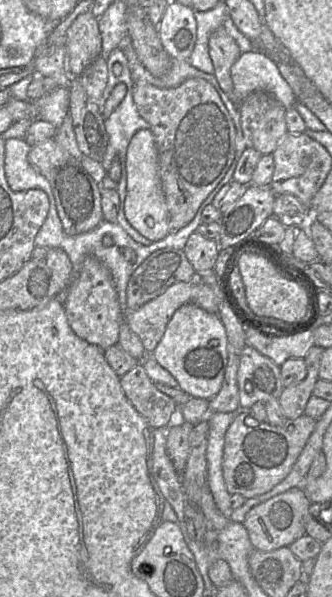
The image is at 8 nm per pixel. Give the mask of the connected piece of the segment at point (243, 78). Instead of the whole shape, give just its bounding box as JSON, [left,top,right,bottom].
[231,49,298,109]

